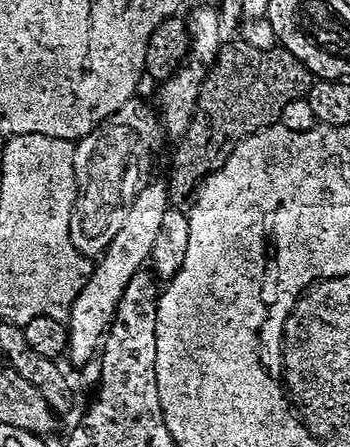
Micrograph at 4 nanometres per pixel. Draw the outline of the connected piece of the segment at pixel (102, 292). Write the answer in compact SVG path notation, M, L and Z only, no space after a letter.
M146 181L133 197L127 212L127 220L123 220L123 228L115 232L115 240L111 240L105 253L96 259L88 281L67 311L69 328L67 358L70 358L75 365L81 366L92 358L94 361L105 335L109 333L109 326L113 322L117 305L123 296L123 288L127 288L131 276L135 276L135 272L148 263L151 243L159 233L163 212L170 209L169 192L164 181Z

